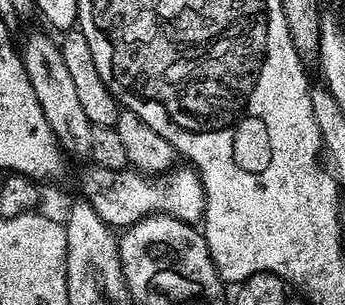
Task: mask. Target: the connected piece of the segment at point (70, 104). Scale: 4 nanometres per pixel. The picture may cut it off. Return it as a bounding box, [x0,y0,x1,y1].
[21,33,92,154]

